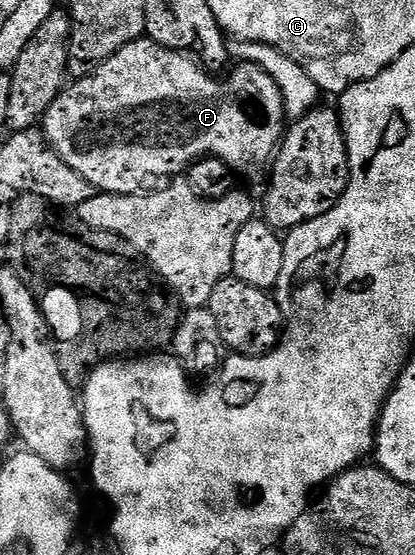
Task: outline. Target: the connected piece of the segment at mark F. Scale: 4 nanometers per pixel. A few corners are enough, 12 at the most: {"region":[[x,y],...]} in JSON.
{"region":[[134,41],[41,122],[92,190],[266,166],[283,92]]}

